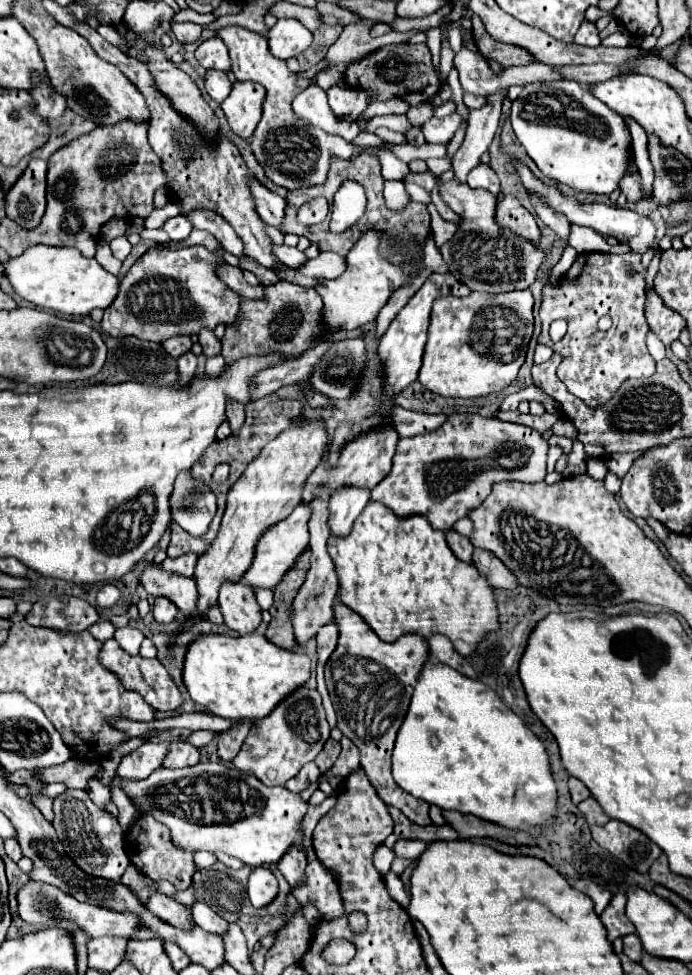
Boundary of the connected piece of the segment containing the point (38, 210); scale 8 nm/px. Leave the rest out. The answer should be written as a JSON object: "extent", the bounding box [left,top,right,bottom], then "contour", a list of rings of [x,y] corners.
{"extent":[6,159,46,227],"contour":[[[30,159],[26,171],[8,191],[6,215],[22,227],[36,227],[46,207],[46,171],[44,159]]]}

